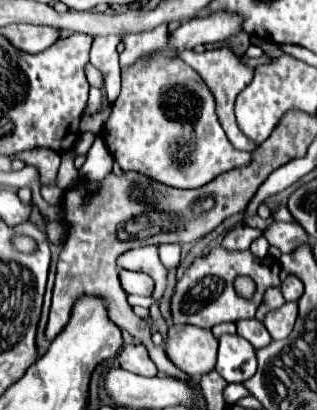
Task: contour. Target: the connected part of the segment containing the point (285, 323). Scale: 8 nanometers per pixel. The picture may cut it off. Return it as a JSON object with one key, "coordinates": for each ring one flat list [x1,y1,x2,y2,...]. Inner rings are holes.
{"coordinates":[[286,302,283,308,277,308,275,312,269,312,263,320,265,328,269,330,273,340,283,340,293,331,298,316,298,303]]}

